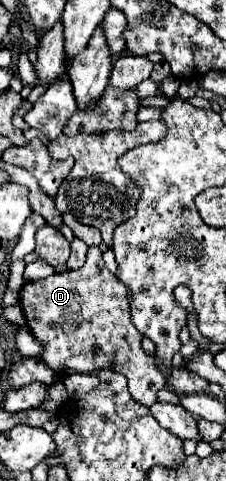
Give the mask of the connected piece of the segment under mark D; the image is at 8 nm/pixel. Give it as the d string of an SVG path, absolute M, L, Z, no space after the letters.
M97 246L89 248L87 262L81 270L53 274L43 280L27 282L19 292L19 302L25 312L27 328L43 346L43 352L39 354L41 362L47 364L51 370L55 370L59 376L65 376L71 372L93 374L95 370L113 368L117 364L117 372L129 378L129 392L135 402L143 406L153 406L153 402L157 402L157 392L165 386L165 380L155 366L155 358L147 356L141 348L143 334L139 334L139 330L135 330L135 324L131 322L127 288L105 268L101 250Z

